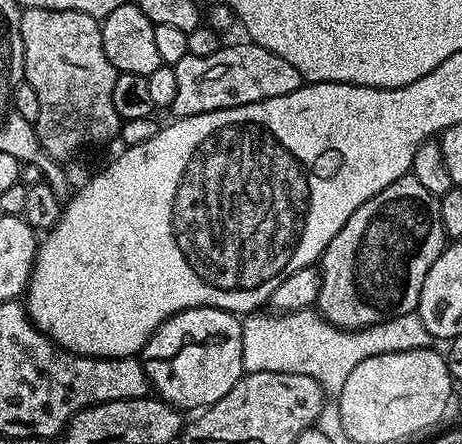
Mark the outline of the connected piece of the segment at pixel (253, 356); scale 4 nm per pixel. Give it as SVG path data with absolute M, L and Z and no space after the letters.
M314 308L292 313L256 311L244 316L242 322L241 355L246 372L277 371L309 375L319 381L327 395L338 395L353 367L357 367L361 359L375 355L375 349L391 350L391 345L403 345L403 351L409 351L407 345L416 345L419 349L419 341L426 341L429 346L433 341L432 337L423 337L425 323L419 325L420 321L415 321L415 312L391 317L364 329L338 329L320 317Z

